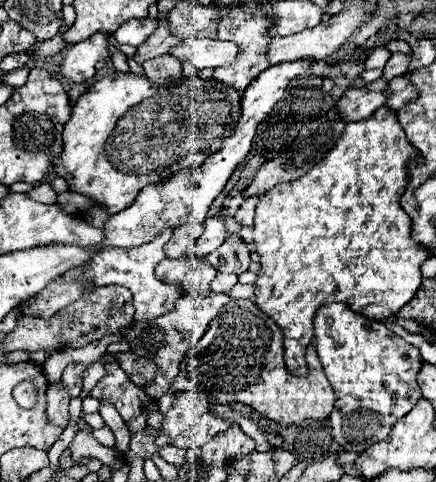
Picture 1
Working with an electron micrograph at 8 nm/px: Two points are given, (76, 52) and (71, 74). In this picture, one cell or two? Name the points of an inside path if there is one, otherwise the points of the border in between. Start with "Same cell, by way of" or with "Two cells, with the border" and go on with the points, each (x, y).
Same cell, by way of (69, 67)

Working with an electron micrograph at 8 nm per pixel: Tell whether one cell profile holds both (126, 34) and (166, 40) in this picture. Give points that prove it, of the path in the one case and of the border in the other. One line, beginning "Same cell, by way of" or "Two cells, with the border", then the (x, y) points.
Two cells, with the border (138, 47), (140, 47), (140, 44), (143, 44), (150, 37), (150, 34), (152, 34), (152, 32), (154, 32), (154, 30), (158, 27), (159, 20)

